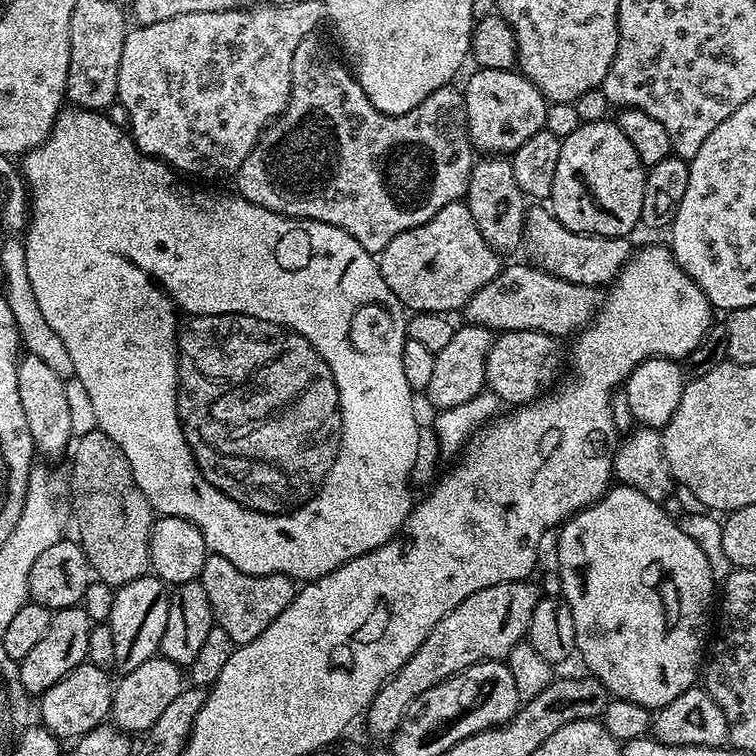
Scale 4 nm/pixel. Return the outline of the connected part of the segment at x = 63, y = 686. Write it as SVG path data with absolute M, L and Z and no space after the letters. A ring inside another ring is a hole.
M79 664L70 674L66 674L66 678L54 682L54 686L39 697L39 723L64 742L75 741L90 730L101 727L109 719L112 704L114 680L108 675L105 669L93 664Z

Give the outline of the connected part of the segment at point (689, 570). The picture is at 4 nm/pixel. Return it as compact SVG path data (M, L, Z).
M620 484L619 486L609 487L608 491L605 492L604 497L596 501L588 508L583 508L580 512L577 512L574 516L569 516L563 524L559 525L558 533L560 532L560 537L556 540L556 564L560 569L558 569L558 575L560 581L562 582L562 599L567 602L570 606L570 614L574 614L574 634L576 635L576 652L578 656L584 659L584 664L589 668L587 670L593 677L596 677L608 688L609 693L617 700L625 700L631 704L637 704L639 708L646 708L649 710L659 710L667 706L670 702L674 702L674 698L678 698L678 694L682 694L686 690L690 690L697 683L698 677L702 672L702 665L706 660L706 644L704 648L704 639L708 636L708 615L713 615L714 612L714 600L712 604L712 595L717 595L718 583L711 576L710 565L706 560L705 554L702 554L701 547L698 546L696 542L689 535L683 531L679 523L673 517L666 514L663 503L658 501L651 501L650 498L646 498L645 494L640 493L636 489L632 489L631 486L626 484Z

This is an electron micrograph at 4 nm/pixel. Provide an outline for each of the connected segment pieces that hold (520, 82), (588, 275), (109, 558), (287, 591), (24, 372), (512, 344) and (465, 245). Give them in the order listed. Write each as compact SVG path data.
M476 68L473 76L469 78L468 85L463 85L464 105L468 119L468 137L472 140L472 147L480 154L511 154L530 138L530 134L544 131L546 110L549 101L545 100L535 86L526 77L516 70L490 70L489 68Z
M532 207L526 212L522 248L523 251L528 251L527 259L543 272L587 288L596 288L600 284L608 286L632 257L634 244L631 244L631 239L623 236L589 236L586 232L575 232L562 226L562 222L558 222L547 207Z
M99 430L86 433L85 436L79 437L71 445L70 457L72 456L72 508L70 504L70 512L76 515L76 532L78 543L86 554L88 559L88 567L94 573L95 579L112 588L118 589L126 582L134 582L138 578L149 575L150 572L150 534L152 533L152 525L154 523L154 513L150 502L146 498L146 494L142 494L142 490L138 486L138 482L134 482L134 474L130 470L130 462L126 462L126 454L122 454L122 450L114 441L112 441L106 433Z
M213 556L206 558L202 566L202 574L199 578L202 590L206 590L206 598L212 607L212 615L215 623L237 646L254 642L286 606L296 597L298 591L297 581L291 580L289 576L283 576L275 572L265 576L246 574L234 566L234 562L226 562L226 558Z
M29 354L21 355L20 365L18 366L18 398L22 398L22 411L26 413L26 426L30 426L30 438L35 451L40 452L50 459L56 460L60 455L69 451L73 443L74 435L70 426L70 409L66 400L66 390L64 389L65 379L54 374L46 363L38 356Z
M500 332L493 339L484 371L487 391L492 392L505 405L508 403L508 406L530 404L539 400L557 383L556 367L560 360L556 357L556 344L557 341L544 332Z
M457 202L438 210L430 222L398 234L379 253L380 273L405 309L442 312L461 309L468 300L500 273L501 257L478 234L467 203Z

